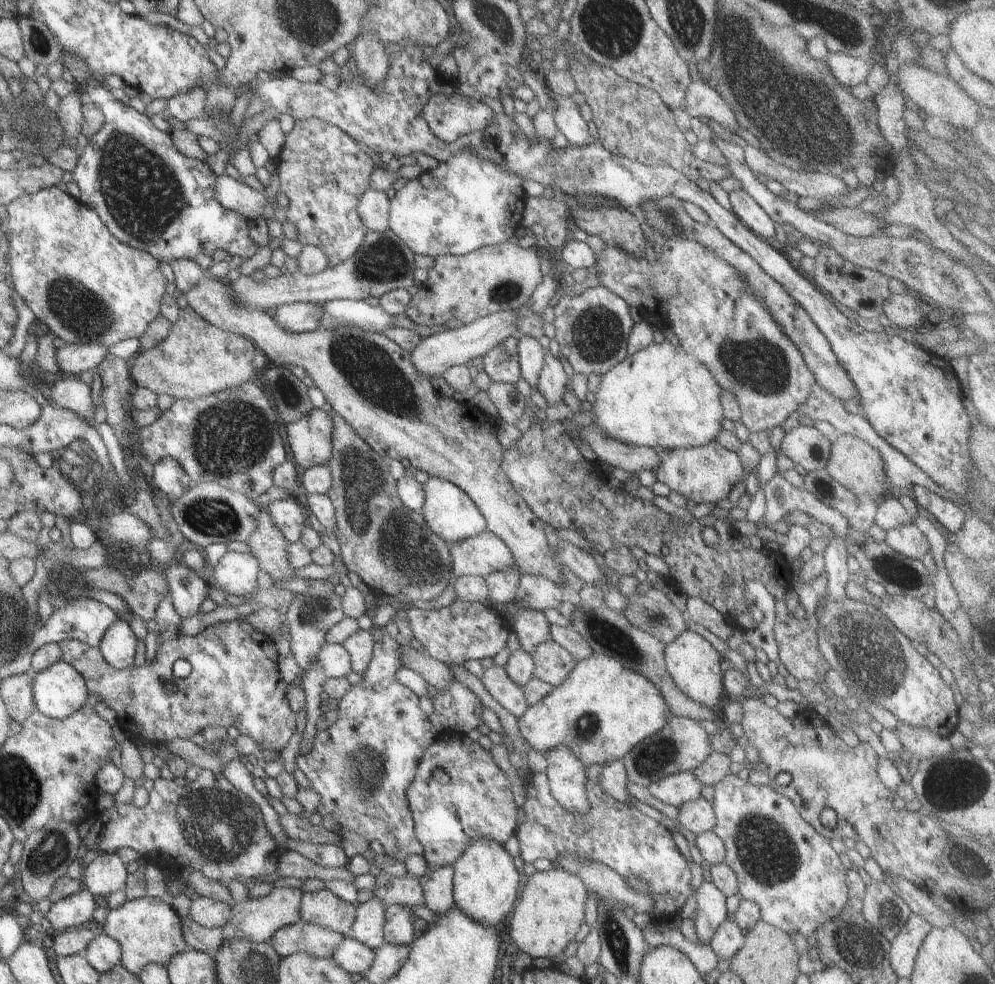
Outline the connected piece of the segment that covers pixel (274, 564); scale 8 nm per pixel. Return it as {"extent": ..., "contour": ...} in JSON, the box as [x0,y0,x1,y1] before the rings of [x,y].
{"extent":[244,509,293,580],"contour":[[[258,509],[255,528],[244,542],[256,560],[258,570],[266,572],[274,580],[293,578],[293,570],[286,559],[289,543],[267,511]]]}

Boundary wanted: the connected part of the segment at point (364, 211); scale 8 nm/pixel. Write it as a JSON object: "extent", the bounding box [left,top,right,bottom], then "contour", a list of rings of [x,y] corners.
{"extent":[355,189,389,232],"contour":[[[368,189],[359,196],[355,214],[359,216],[366,232],[383,232],[387,227],[389,200],[383,191]]]}

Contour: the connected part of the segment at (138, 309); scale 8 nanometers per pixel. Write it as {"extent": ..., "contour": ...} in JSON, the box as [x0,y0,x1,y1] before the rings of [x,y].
{"extent":[4,187,166,348],"contour":[[[49,187],[39,189],[33,194],[24,194],[18,196],[4,205],[4,228],[8,242],[8,253],[6,254],[7,271],[10,274],[11,284],[13,284],[13,290],[17,293],[19,298],[22,298],[23,302],[27,305],[27,308],[34,314],[34,318],[45,324],[57,340],[61,340],[63,343],[91,343],[107,348],[111,344],[117,344],[121,340],[127,340],[130,338],[138,339],[143,335],[145,328],[151,323],[152,319],[155,319],[159,315],[160,300],[163,298],[164,290],[166,288],[166,279],[161,270],[157,260],[151,257],[151,254],[147,254],[145,250],[138,250],[132,248],[129,244],[124,244],[117,240],[102,223],[102,220],[97,216],[97,213],[90,209],[86,204],[79,202],[74,197],[71,197],[69,193],[63,192],[57,187]]]}

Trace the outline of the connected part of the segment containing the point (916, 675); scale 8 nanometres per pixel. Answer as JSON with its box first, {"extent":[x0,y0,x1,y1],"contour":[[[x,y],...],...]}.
{"extent":[813,594,957,737],"contour":[[[827,594],[818,596],[817,606],[814,608],[813,617],[817,626],[817,650],[819,656],[825,660],[827,668],[837,672],[845,686],[849,688],[849,697],[858,705],[874,703],[879,708],[887,710],[898,724],[905,724],[911,728],[921,728],[933,732],[941,737],[949,737],[957,724],[957,705],[955,693],[957,688],[947,686],[941,679],[938,670],[931,666],[921,653],[915,652],[911,642],[904,638],[897,628],[873,606],[860,601],[829,600]]]}

